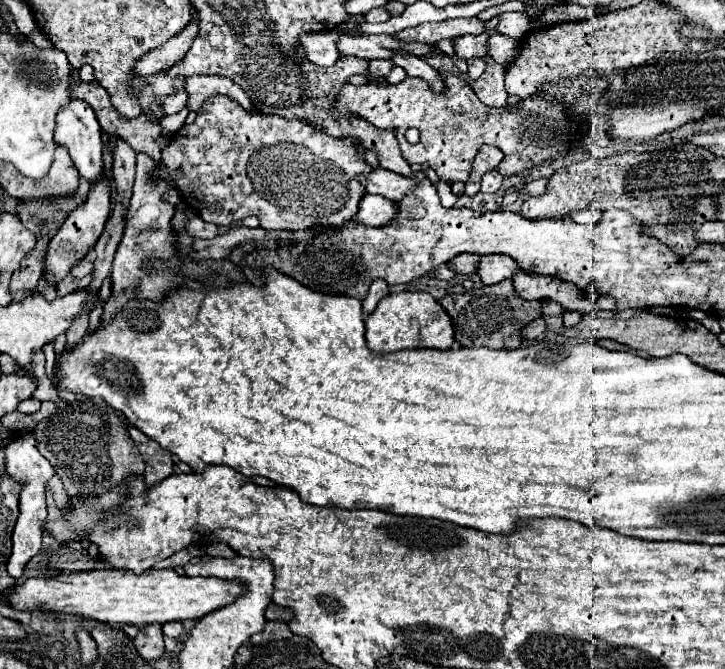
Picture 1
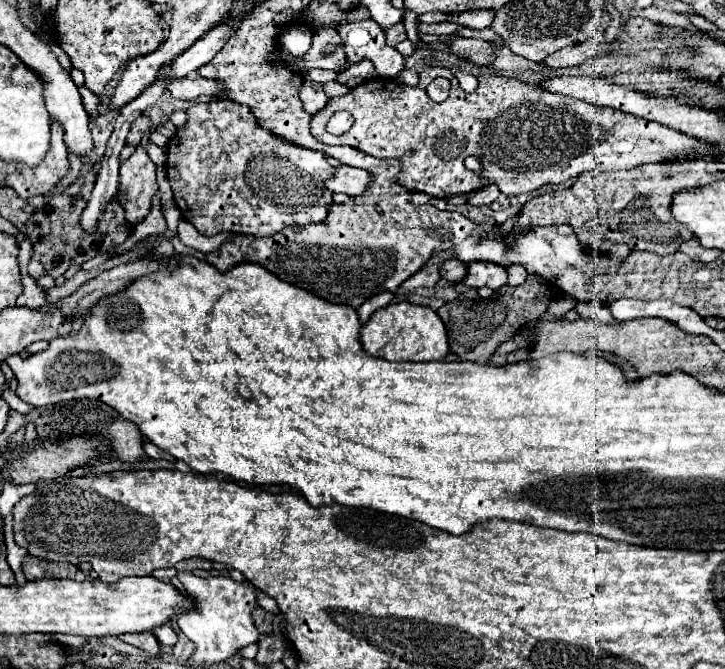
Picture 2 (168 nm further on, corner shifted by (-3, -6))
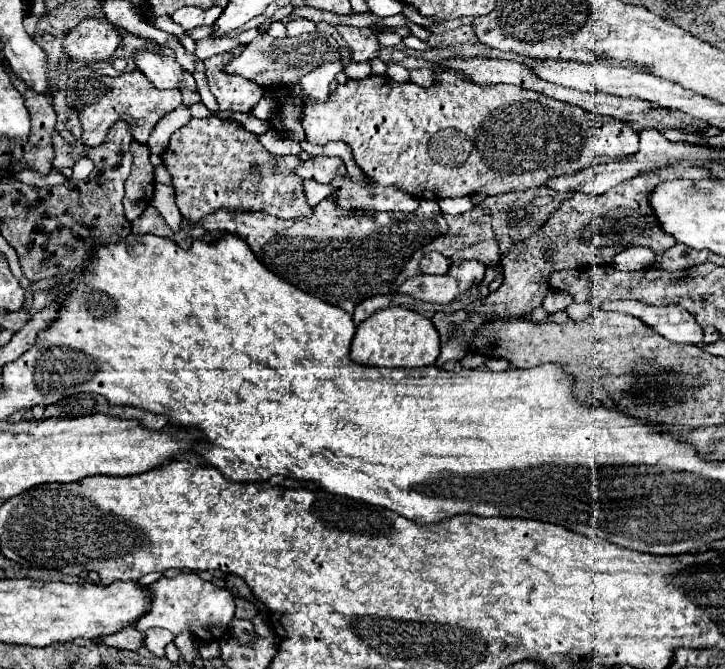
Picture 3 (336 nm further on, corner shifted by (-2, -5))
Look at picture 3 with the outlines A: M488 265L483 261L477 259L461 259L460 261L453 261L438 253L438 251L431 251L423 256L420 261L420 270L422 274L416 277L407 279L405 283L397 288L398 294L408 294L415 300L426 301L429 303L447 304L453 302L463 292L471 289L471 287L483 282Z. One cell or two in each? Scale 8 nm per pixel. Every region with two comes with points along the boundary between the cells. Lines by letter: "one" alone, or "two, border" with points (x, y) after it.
A: two, border (451, 262), (448, 270), (443, 274), (422, 274)

